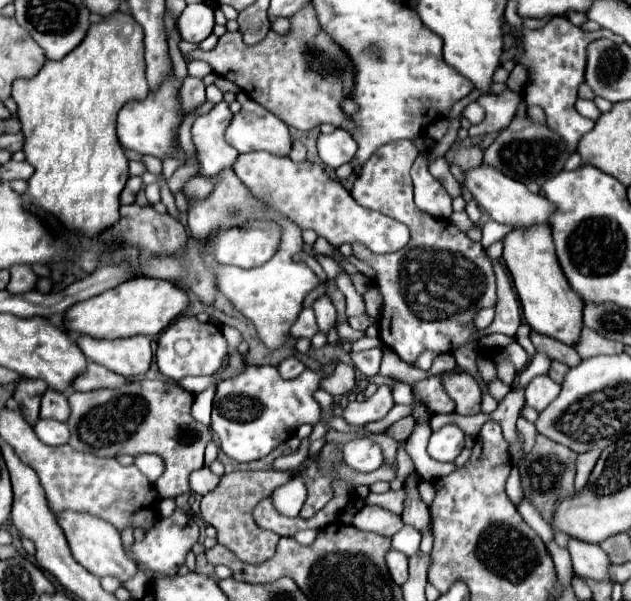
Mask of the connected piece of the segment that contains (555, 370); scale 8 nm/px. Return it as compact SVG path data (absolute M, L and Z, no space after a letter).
M551 360L551 366L549 366L549 374L547 374L547 376L549 376L551 380L555 380L557 384L561 384L567 370L569 370L569 366L565 366L565 364L557 362L557 360Z

